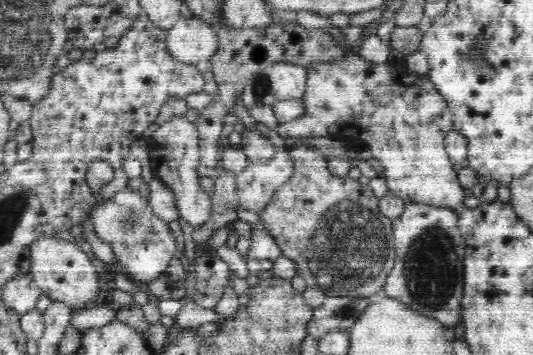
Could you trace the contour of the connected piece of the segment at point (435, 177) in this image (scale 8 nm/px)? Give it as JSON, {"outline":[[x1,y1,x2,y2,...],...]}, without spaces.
{"outline":[[347,55,338,61,326,62,326,63,313,63,307,68,307,86,302,96,304,104,304,113,292,121,281,122,274,130,282,136,287,137,314,137,314,136,329,136,336,138,337,140,343,140,348,144,348,148,351,150,361,151,362,148,369,150,371,156,379,160,379,164,383,166,386,174,387,187,389,192,393,195,401,198,401,200,408,203,422,203,435,208,450,208,456,212,459,212,464,208,464,200,466,198,465,188,459,183,457,173,453,169,453,164,450,161,449,155,446,151,444,138,448,132,452,131,453,115,451,114,446,100,438,93,435,85,429,80,428,75,413,75,409,73,405,66,404,61,397,59,383,64,369,63,365,61,360,55]]}

